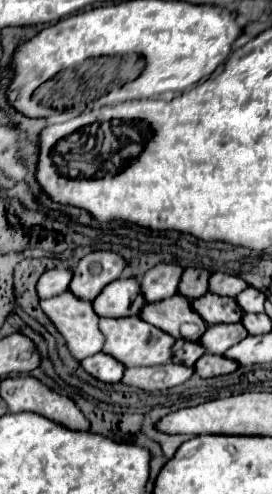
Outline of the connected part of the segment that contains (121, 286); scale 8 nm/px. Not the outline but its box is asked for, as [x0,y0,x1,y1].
[94,278,146,318]

